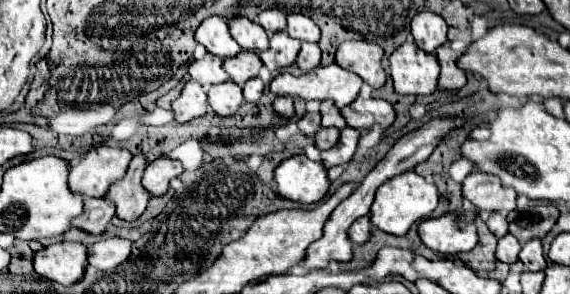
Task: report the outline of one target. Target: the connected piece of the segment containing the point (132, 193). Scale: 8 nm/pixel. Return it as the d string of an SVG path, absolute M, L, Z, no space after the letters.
M135 155L129 163L127 175L121 181L117 181L107 193L107 197L117 205L117 217L121 219L133 221L147 207L147 201L151 195L147 195L147 191L143 191L141 187L145 165L147 165L145 155Z

